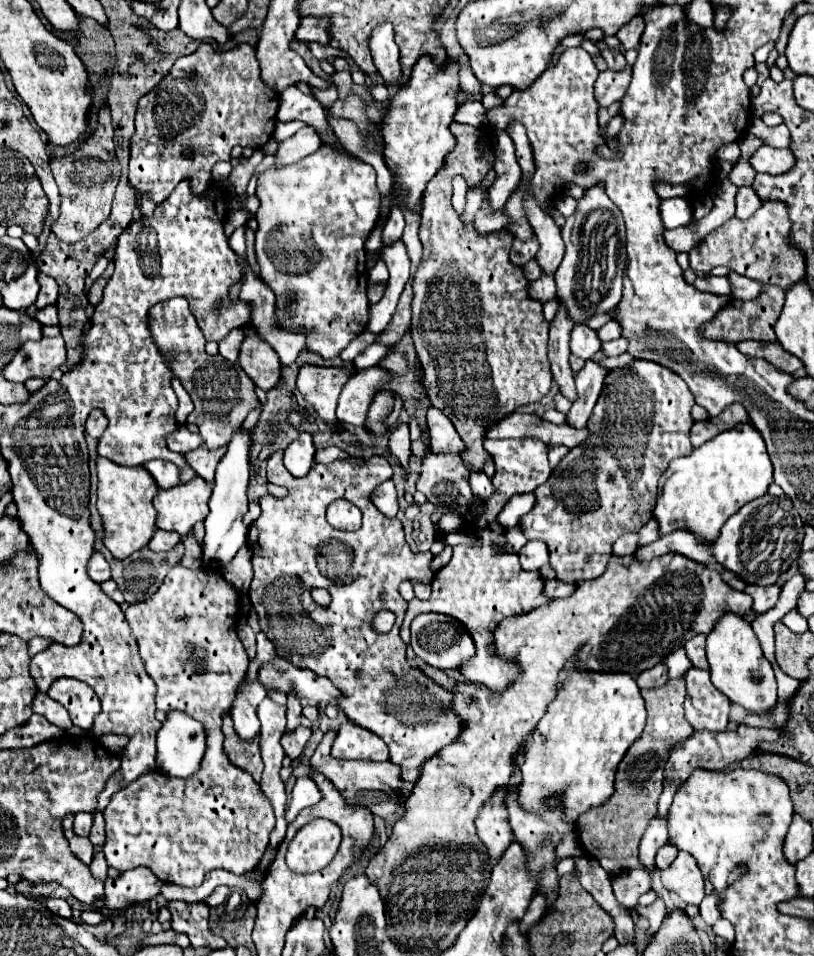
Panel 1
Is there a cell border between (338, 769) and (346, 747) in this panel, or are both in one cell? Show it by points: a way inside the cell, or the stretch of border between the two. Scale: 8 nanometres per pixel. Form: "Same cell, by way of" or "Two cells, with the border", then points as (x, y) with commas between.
Two cells, with the border (338, 730), (338, 734), (334, 741), (334, 744), (331, 745), (330, 756), (341, 760), (372, 760), (375, 762), (386, 762), (387, 760), (389, 760)

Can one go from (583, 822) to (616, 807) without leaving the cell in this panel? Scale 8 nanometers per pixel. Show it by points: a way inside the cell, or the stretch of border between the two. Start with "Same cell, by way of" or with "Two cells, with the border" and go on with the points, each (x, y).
Same cell, by way of (600, 817)

